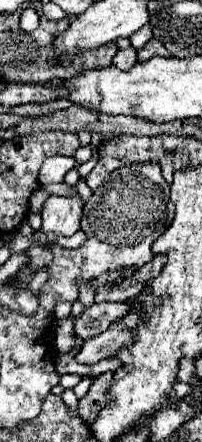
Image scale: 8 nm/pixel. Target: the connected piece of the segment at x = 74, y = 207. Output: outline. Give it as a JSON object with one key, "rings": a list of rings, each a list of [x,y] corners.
{"rings":[[[52,195],[42,213],[42,227],[38,229],[40,235],[66,235],[70,237],[80,229],[82,217],[82,199],[76,197],[58,197]]]}

